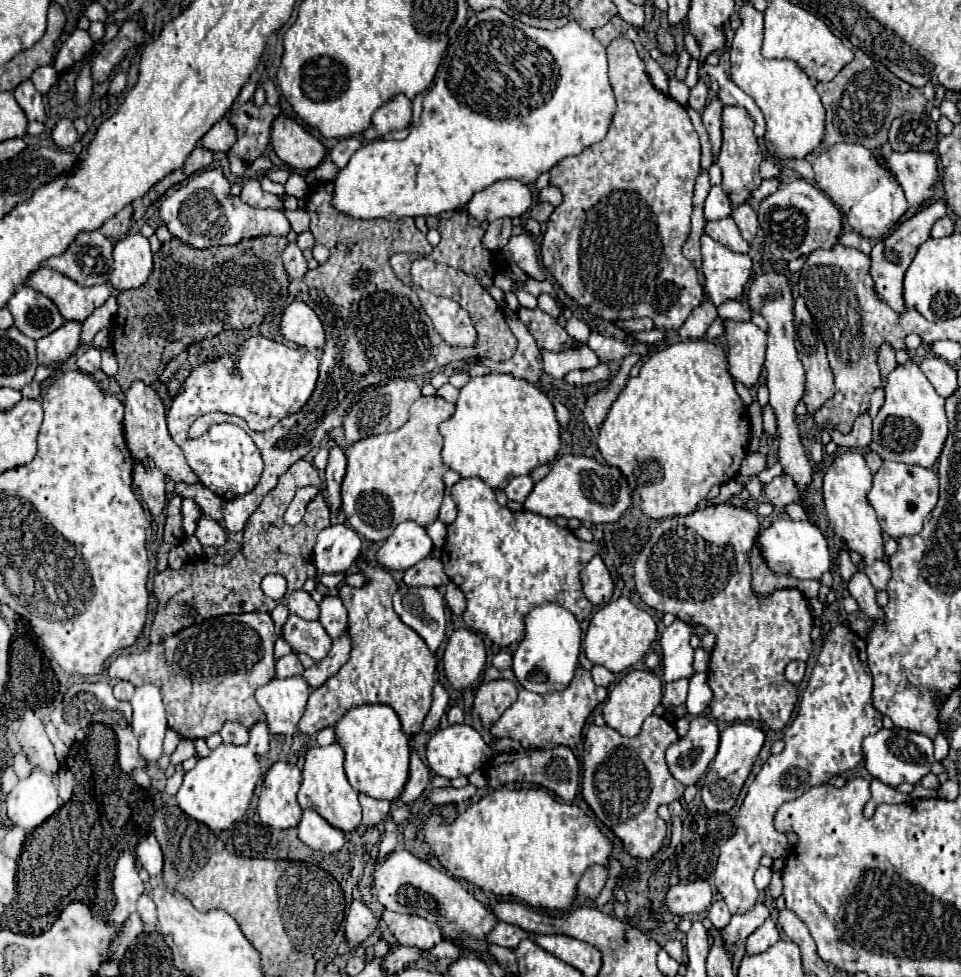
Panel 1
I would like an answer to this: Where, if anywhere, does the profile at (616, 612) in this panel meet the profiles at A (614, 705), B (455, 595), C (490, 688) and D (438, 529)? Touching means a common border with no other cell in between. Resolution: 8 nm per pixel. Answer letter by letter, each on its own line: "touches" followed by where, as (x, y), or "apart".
A: touches (628, 670)
B: apart
C: apart
D: apart

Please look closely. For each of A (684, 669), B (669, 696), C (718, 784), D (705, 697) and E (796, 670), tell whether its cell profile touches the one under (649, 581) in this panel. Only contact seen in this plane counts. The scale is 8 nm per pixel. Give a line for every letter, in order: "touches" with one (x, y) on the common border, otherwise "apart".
A: touches (685, 621)
B: apart
C: touches (744, 721)
D: touches (710, 689)
E: touches (784, 671)

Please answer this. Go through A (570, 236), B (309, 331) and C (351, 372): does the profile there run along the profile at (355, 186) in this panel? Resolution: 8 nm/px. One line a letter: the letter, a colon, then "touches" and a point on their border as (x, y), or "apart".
A: touches (610, 118)
B: apart
C: touches (365, 219)

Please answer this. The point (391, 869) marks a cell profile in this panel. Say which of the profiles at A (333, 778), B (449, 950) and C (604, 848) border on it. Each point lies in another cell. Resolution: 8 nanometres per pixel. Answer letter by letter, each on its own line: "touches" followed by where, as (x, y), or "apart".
A: apart
B: touches (454, 944)
C: touches (454, 876)

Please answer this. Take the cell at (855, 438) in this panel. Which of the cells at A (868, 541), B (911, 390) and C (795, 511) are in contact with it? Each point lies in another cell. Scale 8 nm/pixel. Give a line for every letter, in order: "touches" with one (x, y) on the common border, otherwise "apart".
A: touches (851, 448)
B: touches (871, 433)
C: apart

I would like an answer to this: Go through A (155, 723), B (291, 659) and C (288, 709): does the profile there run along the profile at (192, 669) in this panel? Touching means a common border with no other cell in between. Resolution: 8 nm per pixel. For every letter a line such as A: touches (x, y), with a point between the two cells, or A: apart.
A: touches (165, 713)
B: touches (275, 667)
C: touches (258, 702)

